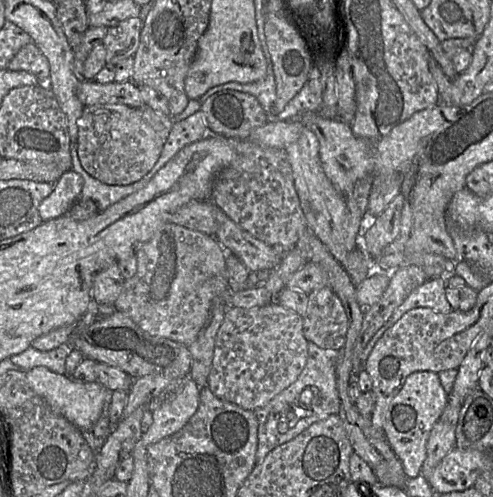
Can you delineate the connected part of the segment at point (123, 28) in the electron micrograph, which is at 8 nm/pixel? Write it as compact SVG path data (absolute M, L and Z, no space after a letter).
M138 16L108 28L102 41L106 49L106 63L117 65L134 56L140 43L142 25L143 21Z

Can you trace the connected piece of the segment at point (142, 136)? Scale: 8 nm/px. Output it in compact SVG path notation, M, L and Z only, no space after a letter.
M123 104L85 106L77 121L76 154L82 168L95 179L125 186L149 173L160 158L163 143L138 109Z

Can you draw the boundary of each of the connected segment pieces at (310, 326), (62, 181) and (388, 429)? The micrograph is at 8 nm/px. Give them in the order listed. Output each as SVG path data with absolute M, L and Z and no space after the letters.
M330 287L308 294L303 315L303 334L307 341L323 349L340 351L345 346L347 331L345 309Z
M68 170L59 177L53 186L52 193L41 202L38 208L43 222L67 213L80 197L83 179L75 171Z
M417 371L411 373L402 388L389 402L382 422L384 435L401 461L409 479L420 474L426 458L426 445L430 432L439 421L448 402L448 392L443 388L438 373Z

